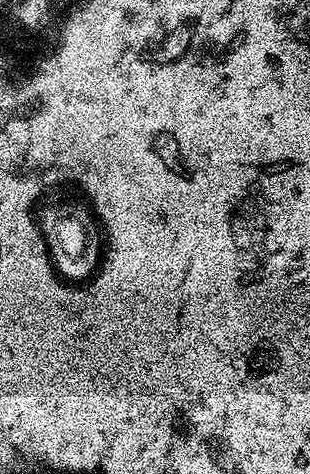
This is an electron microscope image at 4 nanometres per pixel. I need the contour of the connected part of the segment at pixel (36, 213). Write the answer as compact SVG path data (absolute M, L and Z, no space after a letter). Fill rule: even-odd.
M55 180L55 184L47 184L35 200L31 200L31 224L35 224L35 232L39 232L39 240L43 240L43 256L47 256L47 268L51 268L51 276L55 276L55 284L63 284L63 288L71 288L71 292L91 292L95 284L99 284L99 276L103 276L103 268L107 268L107 256L111 256L111 232L107 232L107 220L99 216L99 208L95 208L95 200L91 200L91 192L79 184L79 180ZM58 214L70 220L81 222L96 240L95 263L83 276L68 276L56 259L55 248L52 247L51 231L47 216Z

